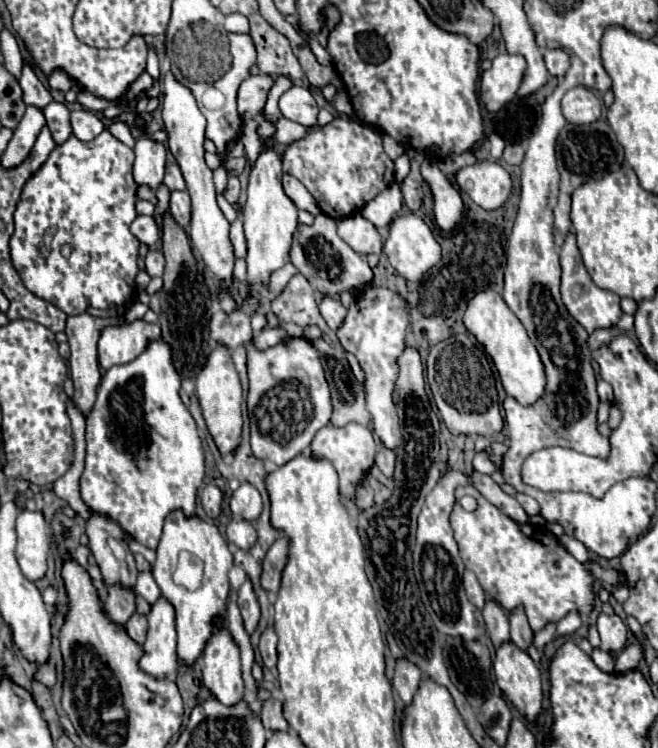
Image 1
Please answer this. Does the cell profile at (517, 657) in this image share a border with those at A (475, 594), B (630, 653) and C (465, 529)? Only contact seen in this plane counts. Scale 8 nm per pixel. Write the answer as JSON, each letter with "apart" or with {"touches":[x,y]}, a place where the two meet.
{"A":"apart","B":"apart","C":"apart"}

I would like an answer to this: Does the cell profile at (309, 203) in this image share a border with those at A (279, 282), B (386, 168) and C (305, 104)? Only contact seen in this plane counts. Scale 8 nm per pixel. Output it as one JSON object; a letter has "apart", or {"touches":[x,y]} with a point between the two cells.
{"A":"apart","B":{"touches":[305,188]},"C":"apart"}

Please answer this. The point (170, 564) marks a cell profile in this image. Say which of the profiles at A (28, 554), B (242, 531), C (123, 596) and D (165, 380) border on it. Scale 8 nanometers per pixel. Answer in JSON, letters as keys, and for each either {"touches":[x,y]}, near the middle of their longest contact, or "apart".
{"A":"apart","B":{"touches":[226,538]},"C":"apart","D":{"touches":[166,517]}}

